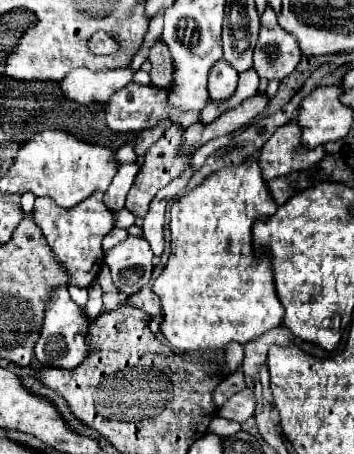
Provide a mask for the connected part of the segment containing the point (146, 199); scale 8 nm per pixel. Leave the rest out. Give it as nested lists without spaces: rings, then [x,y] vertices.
[[[170,124],[170,128],[164,130],[160,140],[146,150],[144,164],[142,164],[140,172],[136,174],[136,180],[134,180],[134,184],[132,184],[130,192],[128,192],[128,198],[126,198],[126,210],[130,210],[136,218],[144,218],[144,214],[150,210],[150,202],[154,200],[158,190],[162,190],[166,184],[170,184],[174,178],[178,178],[182,174],[182,170],[190,164],[192,156],[182,154],[184,130],[186,128],[182,128],[178,124]]]

